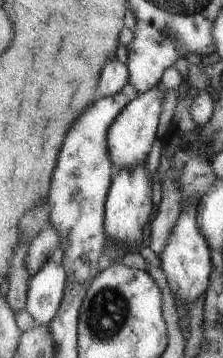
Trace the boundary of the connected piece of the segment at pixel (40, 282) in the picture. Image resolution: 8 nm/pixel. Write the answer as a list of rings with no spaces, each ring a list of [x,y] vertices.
[[[49,259],[40,272],[31,277],[26,310],[39,325],[49,325],[64,301],[67,269]]]

